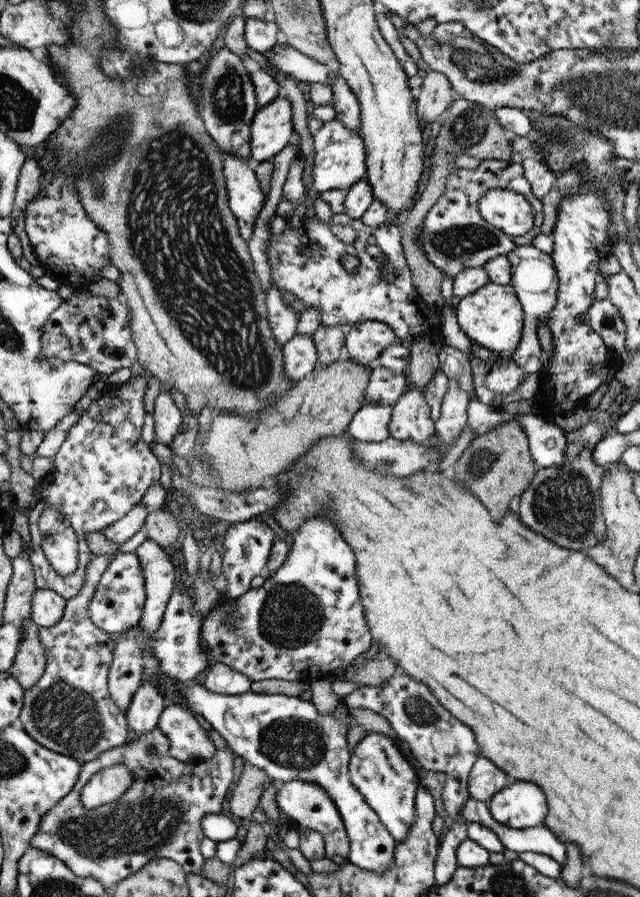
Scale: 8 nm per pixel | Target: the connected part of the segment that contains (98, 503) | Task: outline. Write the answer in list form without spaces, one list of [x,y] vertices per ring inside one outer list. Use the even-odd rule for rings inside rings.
[[[144,369],[135,379],[128,379],[116,396],[104,395],[92,403],[70,428],[66,440],[53,458],[54,467],[49,475],[37,484],[36,497],[27,519],[32,545],[30,562],[38,589],[55,590],[65,600],[75,597],[87,580],[88,564],[92,562],[93,553],[87,543],[87,534],[101,532],[126,517],[142,501],[148,488],[159,480],[161,464],[148,442],[140,438],[147,413],[144,394],[152,376],[151,371]],[[46,505],[59,508],[78,537],[78,568],[67,577],[56,573],[40,544],[39,516]]]

